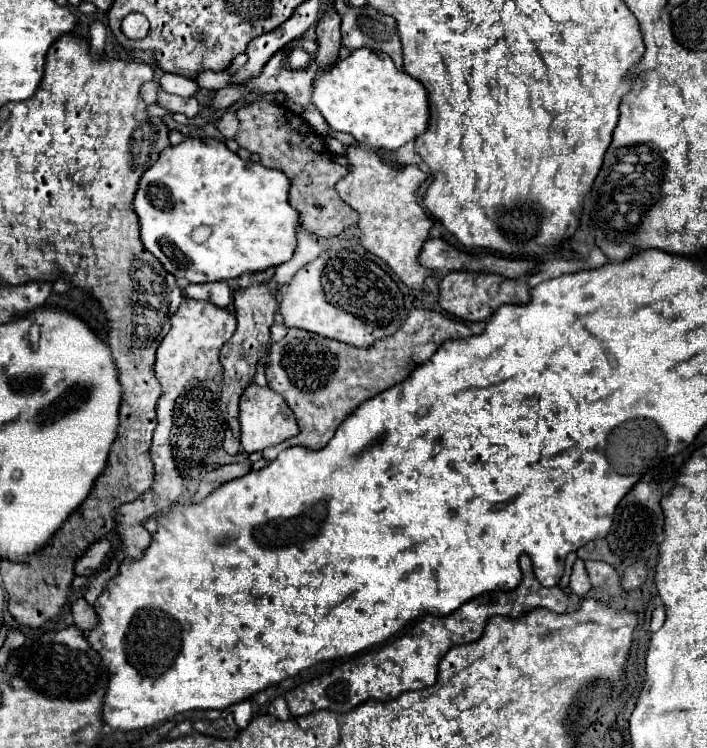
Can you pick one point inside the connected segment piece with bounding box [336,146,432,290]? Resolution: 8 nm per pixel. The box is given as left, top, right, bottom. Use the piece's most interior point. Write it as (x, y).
(393, 226)

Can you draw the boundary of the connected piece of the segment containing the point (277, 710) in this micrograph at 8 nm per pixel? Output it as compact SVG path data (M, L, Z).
M278 696L278 698L274 698L274 700L272 700L272 704L270 704L268 712L270 712L272 716L276 716L278 720L288 720L288 718L290 718L288 704L286 704L286 700L284 700L282 696Z

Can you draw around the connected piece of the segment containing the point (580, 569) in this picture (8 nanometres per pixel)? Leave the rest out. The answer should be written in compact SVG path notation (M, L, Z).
M576 560L574 566L572 566L572 576L570 576L570 590L578 596L586 594L588 590L592 590L592 584L588 580L588 574L584 570L584 562L582 560Z

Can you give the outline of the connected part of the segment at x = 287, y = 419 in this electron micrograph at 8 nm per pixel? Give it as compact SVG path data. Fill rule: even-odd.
M252 384L246 388L244 396L240 398L240 440L244 452L260 452L268 446L276 446L288 438L294 438L300 434L298 422L290 406L280 398L274 390L262 388L258 384Z

